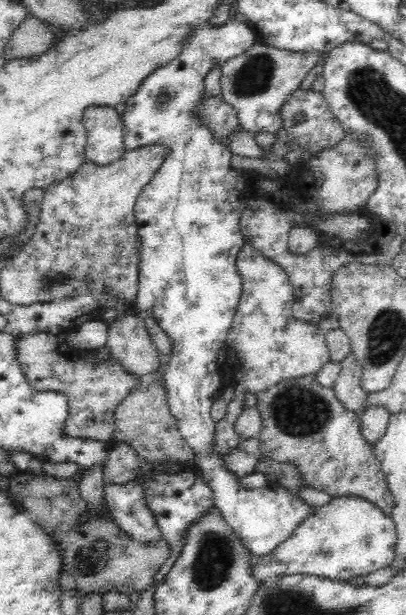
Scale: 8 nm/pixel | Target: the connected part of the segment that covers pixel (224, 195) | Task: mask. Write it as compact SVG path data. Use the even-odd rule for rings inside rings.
M229 20L221 27L212 27L210 22L202 24L193 32L175 59L146 76L134 96L125 102L126 111L122 117L127 151L148 144L161 144L167 148L165 159L155 172L154 178L137 198L134 208L138 223L139 247L139 287L136 306L142 310L142 314L154 317L159 328L172 340L172 358L168 360L168 368L164 372L167 404L171 415L177 420L181 435L190 448L193 448L191 468L201 476L202 483L212 489L215 506L222 513L228 526L234 529L244 546L257 559L268 556L279 544L288 540L298 524L312 514L313 508L282 486L242 489L240 478L226 469L223 462L225 455L213 452L217 423L210 416L210 408L214 396L223 388L218 376L221 362L218 354L224 351L242 292L242 283L235 262L244 244L240 218L247 208L244 194L249 187L249 181L247 172L234 169L230 165L233 154L229 148L222 145L218 139L214 139L210 128L200 123L193 112L194 104L197 104L197 100L201 99L201 93L204 92L204 76L212 66L225 64L226 60L240 56L255 42L256 33L246 25L246 22Z

